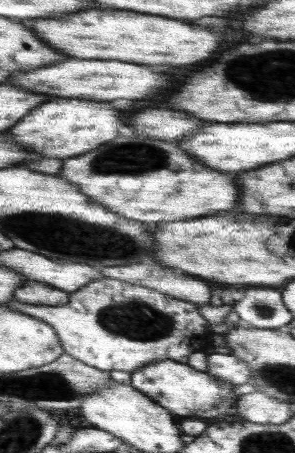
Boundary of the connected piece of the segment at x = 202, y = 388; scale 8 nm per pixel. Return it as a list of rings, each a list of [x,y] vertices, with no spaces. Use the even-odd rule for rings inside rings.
[[[157,361],[131,372],[130,384],[139,393],[146,394],[159,405],[171,409],[171,413],[183,415],[183,419],[215,419],[234,415],[239,399],[239,396],[233,394],[234,385],[231,382],[221,381],[218,377],[207,375],[207,372],[197,371],[175,361]]]

